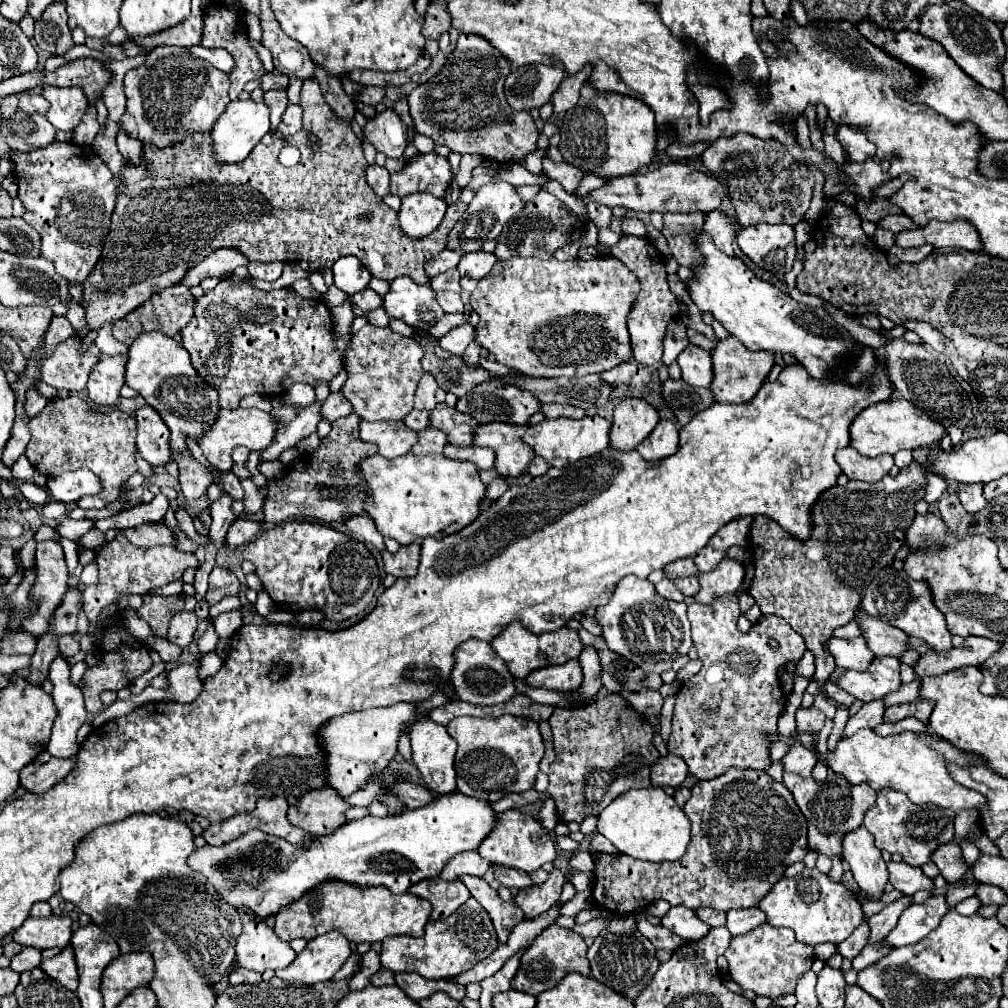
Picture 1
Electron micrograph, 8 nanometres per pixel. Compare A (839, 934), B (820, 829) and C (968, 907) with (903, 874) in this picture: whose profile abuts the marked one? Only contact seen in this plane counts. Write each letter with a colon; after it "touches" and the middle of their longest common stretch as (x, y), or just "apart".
A: apart
B: apart
C: apart

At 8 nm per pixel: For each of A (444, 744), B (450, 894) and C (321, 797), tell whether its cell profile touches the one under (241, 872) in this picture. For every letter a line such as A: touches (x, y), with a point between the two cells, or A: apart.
A: touches (444, 793)
B: touches (421, 880)
C: touches (332, 832)

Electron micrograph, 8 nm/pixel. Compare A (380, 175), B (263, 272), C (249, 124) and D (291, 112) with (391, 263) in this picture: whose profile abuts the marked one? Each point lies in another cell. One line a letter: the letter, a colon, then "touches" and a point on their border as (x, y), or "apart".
A: touches (369, 184)
B: touches (266, 261)
C: touches (232, 163)
D: touches (301, 120)

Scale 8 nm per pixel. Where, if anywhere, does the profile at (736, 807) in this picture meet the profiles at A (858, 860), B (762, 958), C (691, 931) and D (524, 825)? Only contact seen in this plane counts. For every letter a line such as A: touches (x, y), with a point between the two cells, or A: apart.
A: apart
B: apart
C: touches (684, 906)
D: apart

